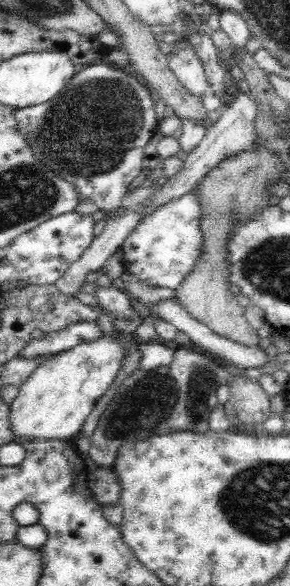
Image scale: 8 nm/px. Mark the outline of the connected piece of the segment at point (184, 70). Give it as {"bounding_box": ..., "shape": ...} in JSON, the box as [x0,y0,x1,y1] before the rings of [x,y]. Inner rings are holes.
{"bounding_box":[169,52,209,98],"shape":[[[180,52],[169,57],[170,69],[177,82],[195,98],[209,93],[208,80],[201,61],[195,52]]]}

